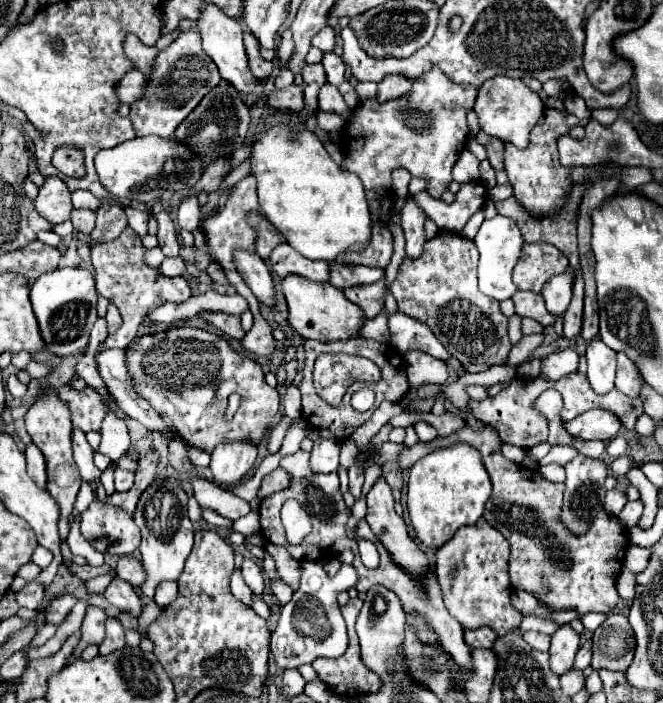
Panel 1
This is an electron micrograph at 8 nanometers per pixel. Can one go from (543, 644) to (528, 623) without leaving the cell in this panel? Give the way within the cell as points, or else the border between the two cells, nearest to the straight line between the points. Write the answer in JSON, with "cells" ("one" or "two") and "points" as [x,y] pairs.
{"cells":"two","points":[[523,636],[528,631],[537,631],[542,632],[543,634],[551,635]]}

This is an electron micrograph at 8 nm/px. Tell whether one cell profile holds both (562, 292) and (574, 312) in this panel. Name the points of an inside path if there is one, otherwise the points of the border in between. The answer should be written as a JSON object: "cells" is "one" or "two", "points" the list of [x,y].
{"cells":"two","points":[[563,325],[562,317],[563,314],[566,312],[566,309],[570,306],[573,297],[575,280],[579,272]]}

